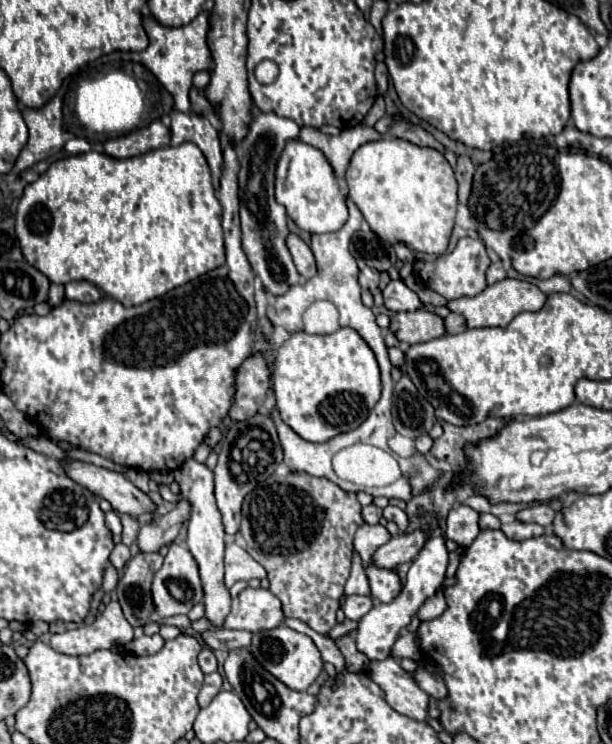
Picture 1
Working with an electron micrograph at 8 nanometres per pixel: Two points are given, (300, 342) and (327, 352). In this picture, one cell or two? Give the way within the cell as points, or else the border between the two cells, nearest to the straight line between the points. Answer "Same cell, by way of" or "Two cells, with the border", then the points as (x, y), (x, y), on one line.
Same cell, by way of (307, 352)

